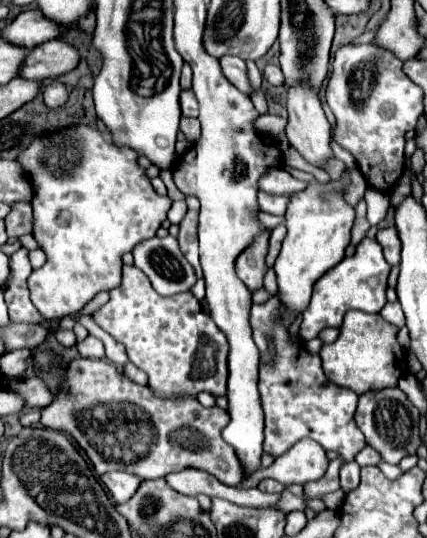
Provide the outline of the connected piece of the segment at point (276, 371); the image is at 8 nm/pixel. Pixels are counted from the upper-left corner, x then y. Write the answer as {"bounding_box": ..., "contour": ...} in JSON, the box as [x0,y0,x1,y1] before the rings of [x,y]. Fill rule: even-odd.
{"bounding_box":[250,297,366,461],"contour":[[[276,297],[268,299],[262,305],[254,303],[250,309],[252,339],[260,349],[260,355],[264,357],[260,363],[260,375],[258,375],[260,377],[258,391],[260,391],[260,401],[266,415],[264,451],[270,455],[282,455],[300,439],[310,437],[318,441],[326,451],[338,451],[344,461],[352,461],[356,453],[366,447],[366,439],[354,423],[358,395],[352,393],[350,389],[332,385],[322,371],[320,357],[308,353],[300,337],[298,341],[290,341],[288,321],[284,321],[284,327],[270,329],[272,317],[276,317]],[[266,333],[272,333],[272,339],[276,343],[274,355],[268,349]]]}

